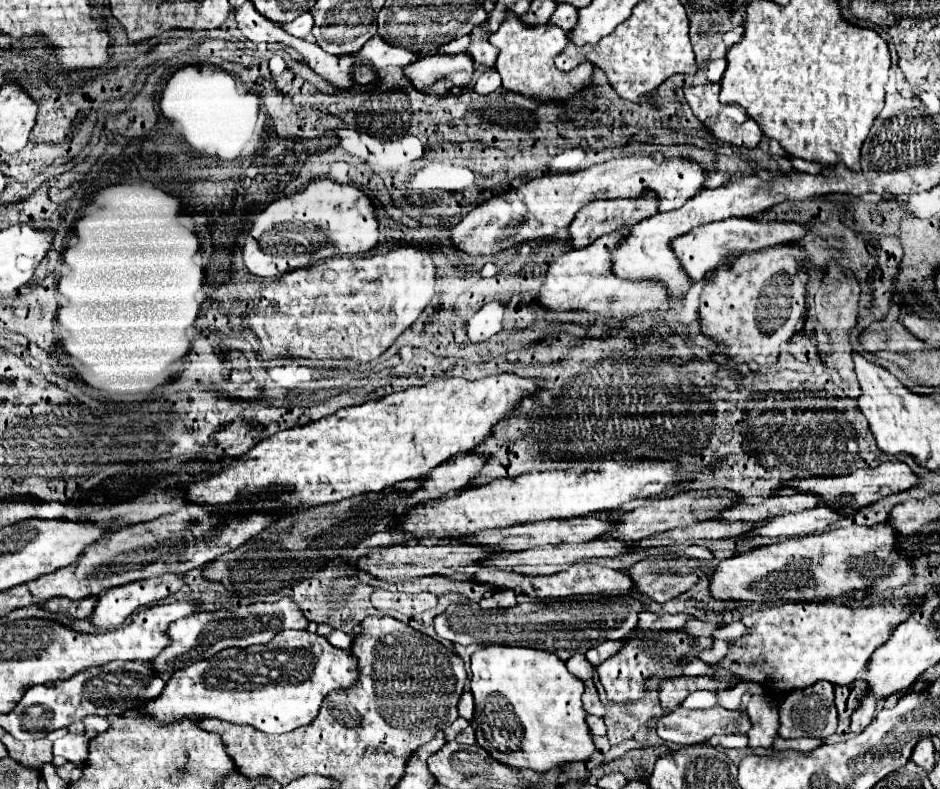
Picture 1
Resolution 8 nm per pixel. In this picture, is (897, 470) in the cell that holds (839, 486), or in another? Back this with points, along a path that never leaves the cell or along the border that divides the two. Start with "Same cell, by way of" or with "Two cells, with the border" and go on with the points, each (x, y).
Same cell, by way of (867, 482)

